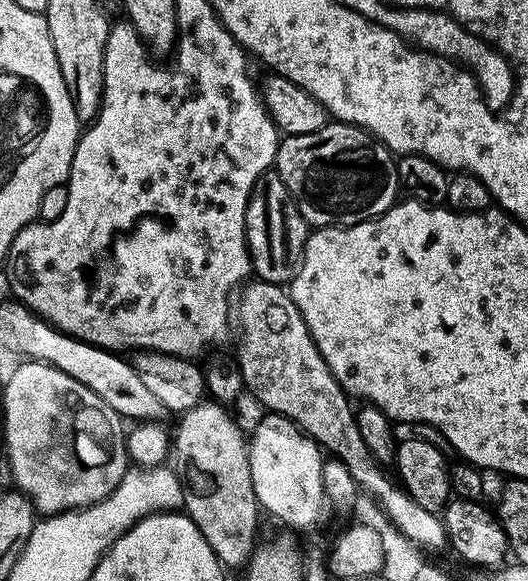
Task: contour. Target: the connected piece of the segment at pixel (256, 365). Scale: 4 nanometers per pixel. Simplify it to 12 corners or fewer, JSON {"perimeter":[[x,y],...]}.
{"perimeter":[[241,289],[245,391],[344,462],[396,530],[445,549],[441,515],[368,450],[289,291]]}

